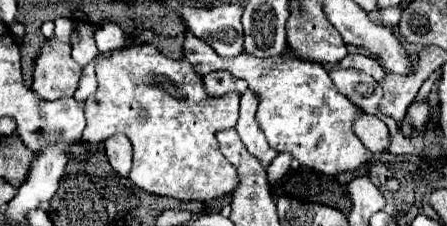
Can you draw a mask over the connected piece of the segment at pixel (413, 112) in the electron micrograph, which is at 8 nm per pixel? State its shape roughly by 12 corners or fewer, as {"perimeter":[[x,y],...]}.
{"perimeter":[[412,102],[408,118],[414,128],[430,120],[428,102]]}

